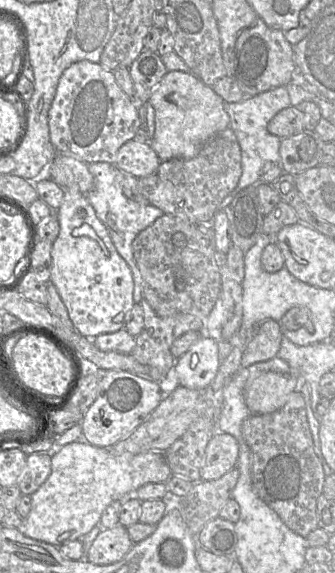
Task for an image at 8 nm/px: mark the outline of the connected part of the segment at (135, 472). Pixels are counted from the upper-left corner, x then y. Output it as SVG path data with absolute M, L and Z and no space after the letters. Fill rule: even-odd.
M72 442L63 446L58 451L54 451L51 457L51 473L46 481L31 495L31 510L25 519L22 519L19 529L24 535L35 540L52 544L56 547L62 544L68 543L73 540L81 540L81 538L90 532L94 526L100 521L101 515L109 504L113 501L119 500L122 496L130 491L137 491L139 487L147 483L166 483L172 476L172 472L168 465L165 451L147 451L139 454L132 453L113 453L111 449L97 447L91 444L85 444L82 442Z

